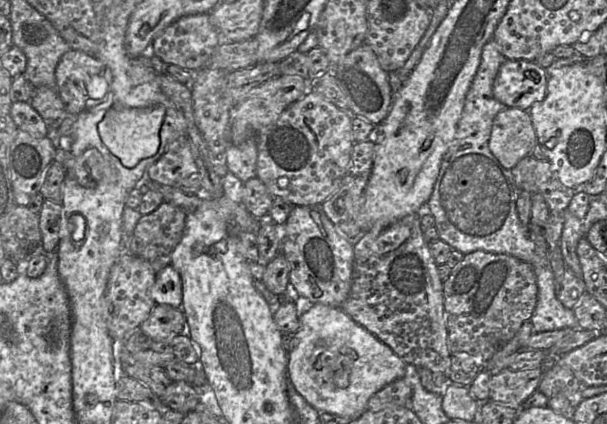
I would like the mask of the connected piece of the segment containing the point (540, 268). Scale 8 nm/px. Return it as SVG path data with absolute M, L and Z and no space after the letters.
M491 39L484 45L479 67L465 98L455 137L443 156L433 192L425 209L429 210L434 217L434 226L438 231L439 238L448 243L452 249L458 250L464 255L477 250L508 254L532 266L538 290L536 306L530 318L533 333L563 328L580 329L573 310L565 308L555 296L554 275L549 260L541 258L535 252L535 245L528 237L528 228L519 220L516 210L516 200L519 190L514 184L511 169L504 168L489 149L493 120L500 111L508 108L498 101L493 94L495 78L500 66L505 61L506 58L500 52L499 46L494 39Z

